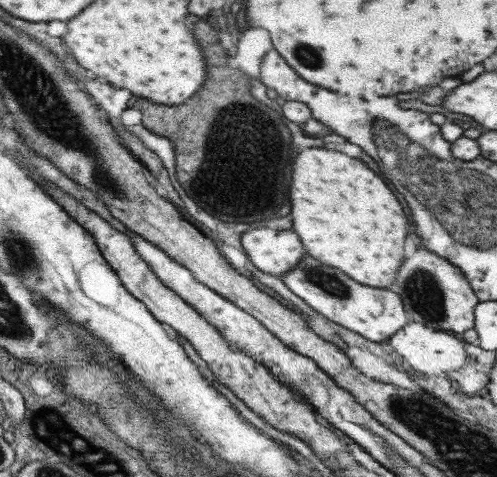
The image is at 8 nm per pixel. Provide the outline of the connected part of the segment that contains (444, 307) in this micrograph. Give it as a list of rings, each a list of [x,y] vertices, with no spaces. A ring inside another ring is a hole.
[[[420,248],[412,258],[404,260],[404,266],[397,273],[390,290],[400,296],[406,313],[414,322],[453,335],[462,335],[474,329],[475,309],[479,304],[476,293],[454,264],[434,252]]]

